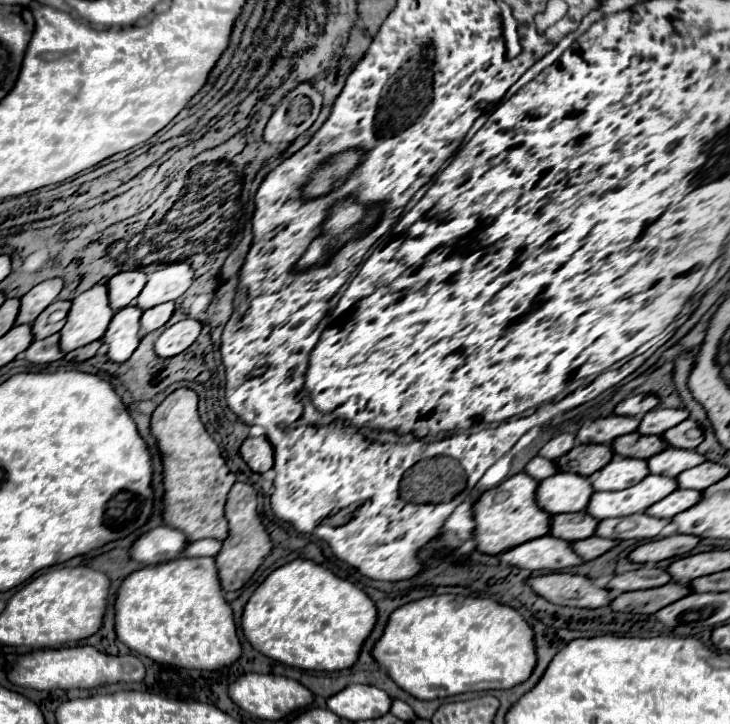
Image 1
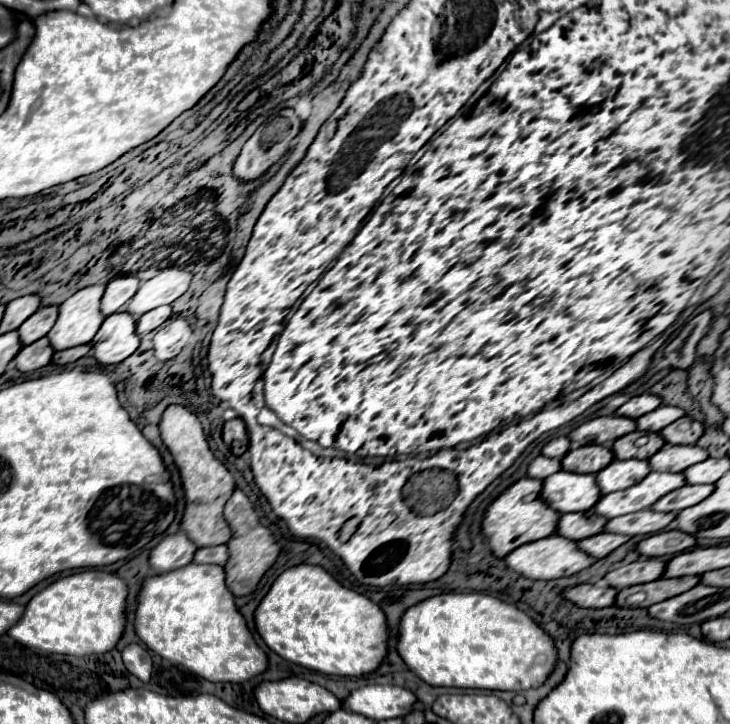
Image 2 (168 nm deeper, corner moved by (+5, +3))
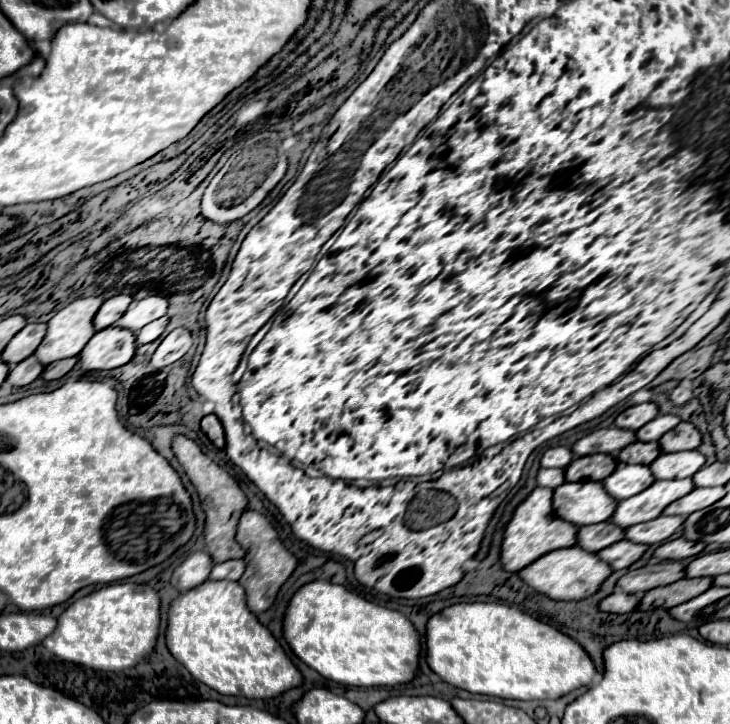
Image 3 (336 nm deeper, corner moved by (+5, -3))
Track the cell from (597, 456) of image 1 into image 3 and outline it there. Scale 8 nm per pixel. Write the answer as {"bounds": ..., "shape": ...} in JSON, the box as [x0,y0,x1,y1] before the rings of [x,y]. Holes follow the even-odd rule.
{"bounds":[565,454,617,482],"shape":[[[593,454],[593,456],[583,456],[573,460],[565,468],[565,476],[569,482],[579,482],[579,480],[597,480],[601,482],[609,474],[613,474],[617,468],[617,460],[607,454]]]}

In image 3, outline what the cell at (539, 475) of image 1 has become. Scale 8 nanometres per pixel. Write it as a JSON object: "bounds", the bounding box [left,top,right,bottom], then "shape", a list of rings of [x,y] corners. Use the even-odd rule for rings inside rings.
{"bounds":[537,468,565,490],"shape":[[[541,468],[539,470],[539,476],[537,476],[537,484],[539,486],[555,490],[563,482],[565,482],[565,474],[563,474],[561,468]]]}

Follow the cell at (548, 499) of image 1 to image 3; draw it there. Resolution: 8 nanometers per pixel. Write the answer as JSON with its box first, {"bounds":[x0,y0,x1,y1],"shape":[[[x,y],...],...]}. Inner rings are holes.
{"bounds":[553,482,617,526],"shape":[[[565,482],[553,492],[553,510],[573,526],[607,522],[617,508],[617,500],[607,494],[601,482]]]}

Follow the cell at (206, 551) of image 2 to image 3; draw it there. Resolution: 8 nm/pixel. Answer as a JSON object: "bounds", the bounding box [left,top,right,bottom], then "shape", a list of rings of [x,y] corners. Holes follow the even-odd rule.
{"bounds":[211,560,245,580],"shape":[[[229,560],[229,562],[213,566],[211,580],[239,580],[243,572],[245,572],[243,560]]]}

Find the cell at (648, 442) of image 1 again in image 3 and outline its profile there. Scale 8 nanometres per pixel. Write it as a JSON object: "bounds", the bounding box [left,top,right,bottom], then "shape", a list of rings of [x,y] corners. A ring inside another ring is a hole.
{"bounds":[617,442,661,466],"shape":[[[633,442],[617,456],[619,464],[645,464],[649,466],[661,454],[659,442]]]}

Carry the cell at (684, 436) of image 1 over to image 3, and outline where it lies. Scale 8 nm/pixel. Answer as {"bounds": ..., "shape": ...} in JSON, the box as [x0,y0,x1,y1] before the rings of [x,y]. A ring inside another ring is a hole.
{"bounds":[661,422,701,452],"shape":[[[681,422],[675,430],[665,434],[661,440],[663,452],[679,452],[679,450],[695,450],[701,444],[701,434],[691,422]]]}

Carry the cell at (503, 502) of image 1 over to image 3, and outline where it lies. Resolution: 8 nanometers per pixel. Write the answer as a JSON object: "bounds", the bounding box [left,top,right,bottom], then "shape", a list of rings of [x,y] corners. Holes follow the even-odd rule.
{"bounds":[501,488,577,572],"shape":[[[535,488],[525,502],[519,504],[515,510],[513,520],[507,524],[503,546],[501,546],[501,564],[507,572],[521,572],[547,552],[559,550],[559,548],[569,548],[577,544],[577,528],[565,520],[561,520],[553,506],[551,506],[551,496],[553,490],[549,488]]]}

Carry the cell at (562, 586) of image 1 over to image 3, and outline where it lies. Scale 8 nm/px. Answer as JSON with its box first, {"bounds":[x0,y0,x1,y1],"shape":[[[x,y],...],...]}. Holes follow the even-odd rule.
{"bounds":[601,592,643,614],"shape":[[[613,592],[601,602],[601,610],[605,612],[615,612],[615,614],[627,614],[637,610],[643,594],[623,594],[623,592]]]}

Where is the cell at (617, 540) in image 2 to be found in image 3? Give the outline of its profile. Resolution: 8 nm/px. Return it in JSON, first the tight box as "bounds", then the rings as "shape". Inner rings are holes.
{"bounds":[597,540,649,570],"shape":[[[621,540],[621,542],[617,542],[617,546],[609,546],[601,552],[597,552],[597,556],[601,556],[601,560],[609,562],[613,566],[613,570],[621,570],[621,568],[629,568],[631,564],[635,564],[645,554],[647,548],[649,546],[645,546],[645,544]]]}

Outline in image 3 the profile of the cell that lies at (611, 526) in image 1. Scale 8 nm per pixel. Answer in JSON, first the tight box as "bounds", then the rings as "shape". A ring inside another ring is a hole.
{"bounds":[625,516,685,546],"shape":[[[659,516],[655,520],[627,528],[625,538],[639,542],[639,544],[647,544],[647,546],[663,544],[679,530],[679,526],[683,522],[685,522],[685,518],[681,518],[681,516]]]}

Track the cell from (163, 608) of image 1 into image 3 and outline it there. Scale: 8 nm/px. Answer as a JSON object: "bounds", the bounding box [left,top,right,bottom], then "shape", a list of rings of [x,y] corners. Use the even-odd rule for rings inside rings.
{"bounds":[167,580,303,700],"shape":[[[207,580],[203,586],[183,592],[169,612],[167,646],[197,680],[219,694],[265,700],[303,684],[301,670],[271,630],[247,608],[245,590],[237,582]]]}

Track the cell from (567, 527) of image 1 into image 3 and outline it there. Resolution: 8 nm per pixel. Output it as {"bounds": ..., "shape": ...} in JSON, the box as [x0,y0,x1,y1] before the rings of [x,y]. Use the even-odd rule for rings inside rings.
{"bounds":[577,522,625,554],"shape":[[[601,522],[597,526],[579,528],[577,538],[581,538],[579,546],[583,550],[589,550],[589,552],[595,554],[595,552],[603,550],[605,546],[611,546],[611,544],[623,540],[625,538],[625,528],[621,528],[621,526],[613,524],[613,522]]]}

